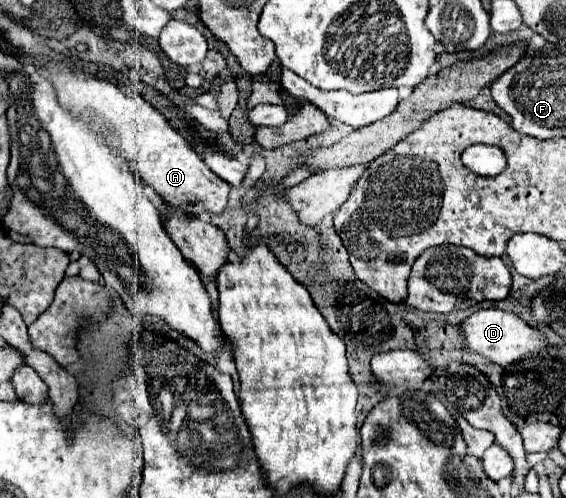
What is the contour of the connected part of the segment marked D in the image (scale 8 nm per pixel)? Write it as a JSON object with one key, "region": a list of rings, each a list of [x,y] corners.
{"region":[[[493,307],[479,309],[471,317],[467,317],[463,321],[463,337],[465,337],[467,351],[479,353],[501,367],[509,367],[509,365],[525,359],[531,353],[543,353],[549,347],[547,337],[539,329],[531,327],[515,313],[509,313],[503,309],[493,309]]]}

